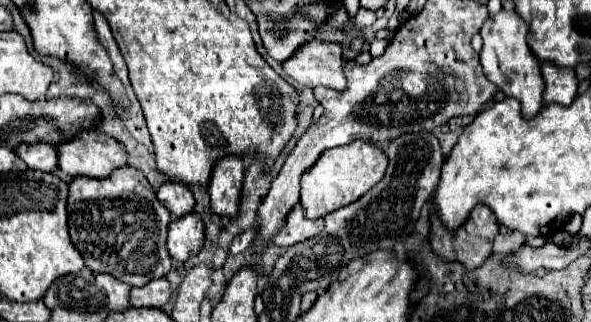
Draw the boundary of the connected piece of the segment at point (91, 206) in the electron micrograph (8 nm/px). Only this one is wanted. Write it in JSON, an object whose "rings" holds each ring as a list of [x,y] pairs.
{"rings":[[[120,166],[108,178],[76,176],[68,186],[66,208],[72,244],[92,272],[112,274],[130,286],[144,286],[168,274],[172,258],[164,234],[172,214],[158,202],[154,188],[140,170]]]}

